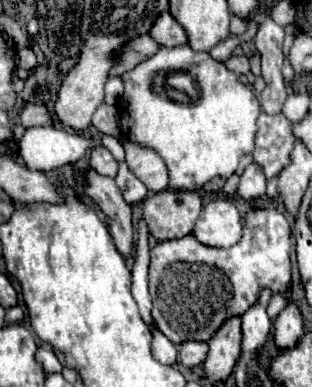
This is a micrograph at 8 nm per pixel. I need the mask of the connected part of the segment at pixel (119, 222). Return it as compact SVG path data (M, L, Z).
M94 170L86 172L86 194L102 208L102 212L110 218L110 234L118 252L124 258L132 258L134 254L134 228L132 228L132 210L124 202L120 188L112 178L104 178Z

